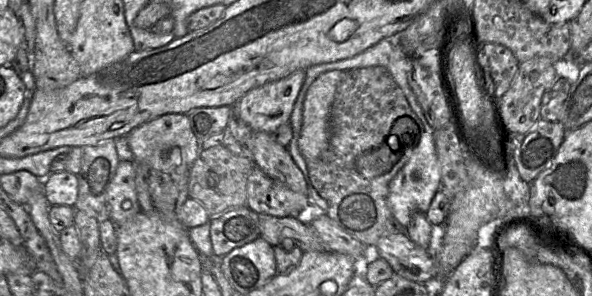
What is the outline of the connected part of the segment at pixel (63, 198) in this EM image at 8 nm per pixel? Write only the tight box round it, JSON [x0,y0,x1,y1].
[43,171,78,207]

